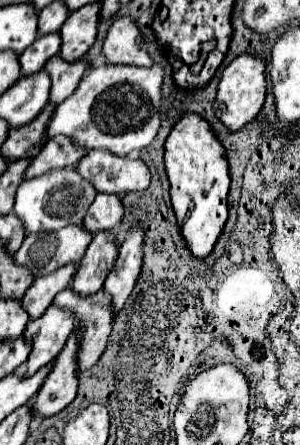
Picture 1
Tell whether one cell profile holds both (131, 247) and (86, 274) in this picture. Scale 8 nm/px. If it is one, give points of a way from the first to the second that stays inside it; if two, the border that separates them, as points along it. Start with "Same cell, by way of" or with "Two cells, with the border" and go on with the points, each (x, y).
Two cells, with the border (102, 290), (103, 283), (105, 282), (107, 275), (111, 272), (111, 269), (113, 269), (113, 265), (115, 264), (116, 258), (118, 257), (119, 243)

